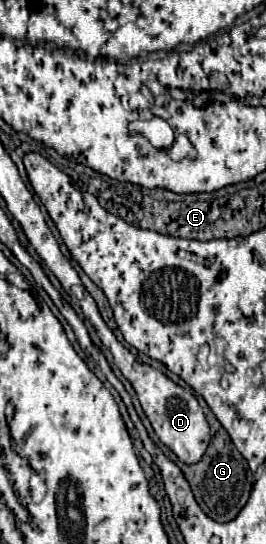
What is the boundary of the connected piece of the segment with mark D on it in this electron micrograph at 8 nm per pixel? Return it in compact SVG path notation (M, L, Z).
M84 293L80 307L82 307L84 317L94 325L94 329L96 329L102 345L110 349L110 353L114 357L114 363L120 369L120 373L134 387L134 391L138 395L138 401L140 401L140 405L142 405L142 409L144 409L144 413L148 417L148 421L152 423L152 429L158 435L158 439L180 461L184 461L184 463L196 463L196 461L200 461L200 457L204 455L204 451L208 447L208 441L210 441L210 429L208 429L208 421L206 421L206 417L202 413L202 407L198 405L196 397L188 389L176 385L170 377L166 377L158 369L154 369L154 367L150 367L146 363L138 363L138 359L114 337L114 333L102 321L102 317L98 313L98 307L96 307L94 299L88 293Z

